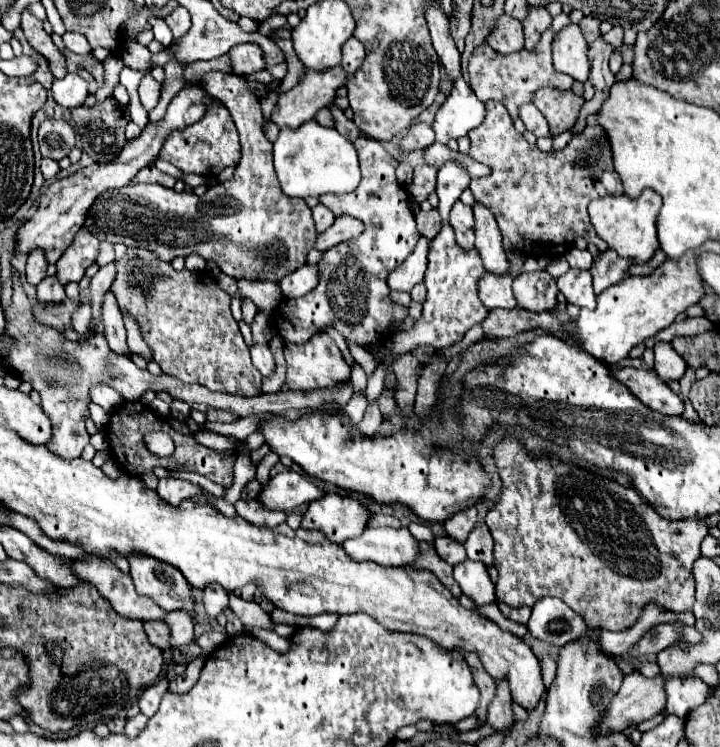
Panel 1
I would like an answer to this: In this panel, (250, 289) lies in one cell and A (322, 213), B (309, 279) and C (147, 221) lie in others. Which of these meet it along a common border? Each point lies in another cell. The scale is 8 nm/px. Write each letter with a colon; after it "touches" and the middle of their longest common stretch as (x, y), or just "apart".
A: apart
B: touches (280, 290)
C: touches (257, 280)

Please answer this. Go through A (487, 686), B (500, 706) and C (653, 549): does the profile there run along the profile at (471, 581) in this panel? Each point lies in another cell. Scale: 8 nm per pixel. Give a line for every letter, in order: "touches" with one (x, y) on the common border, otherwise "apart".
A: apart
B: apart
C: touches (494, 592)

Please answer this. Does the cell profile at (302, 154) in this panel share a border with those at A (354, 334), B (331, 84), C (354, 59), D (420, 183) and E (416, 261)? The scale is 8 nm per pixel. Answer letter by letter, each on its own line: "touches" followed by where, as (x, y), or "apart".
A: touches (359, 180)
B: touches (297, 126)
C: apart
D: apart
E: apart

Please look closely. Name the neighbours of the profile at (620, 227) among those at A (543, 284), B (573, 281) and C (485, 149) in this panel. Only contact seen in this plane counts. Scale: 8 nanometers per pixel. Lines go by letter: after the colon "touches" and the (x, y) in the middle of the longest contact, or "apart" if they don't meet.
A: apart
B: apart
C: touches (592, 223)

